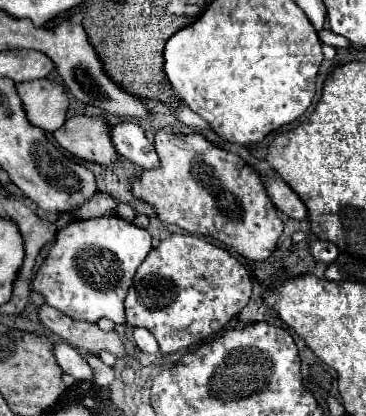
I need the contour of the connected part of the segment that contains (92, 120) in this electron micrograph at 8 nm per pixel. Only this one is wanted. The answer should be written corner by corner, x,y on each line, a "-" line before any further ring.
75,115
67,119
65,125
53,133
53,137
71,155
109,167
119,159
119,153
111,143
109,127
111,123
107,121
107,115

